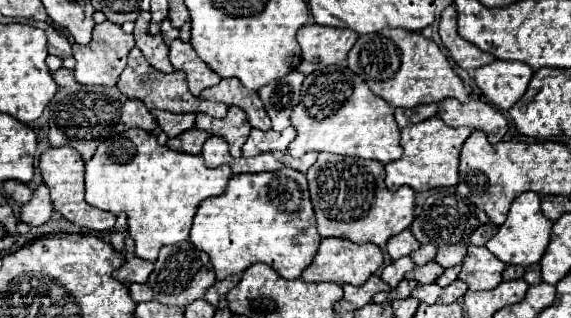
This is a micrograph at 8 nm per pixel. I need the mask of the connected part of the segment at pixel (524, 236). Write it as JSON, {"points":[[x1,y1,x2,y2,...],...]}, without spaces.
{"points":[[524,192,512,202,506,222,500,226,498,234,488,240,486,248,496,254,496,258,500,258,504,264,530,266,540,262,542,254,546,252,546,246,550,242,550,230,552,222,540,210,540,196,534,192]]}

